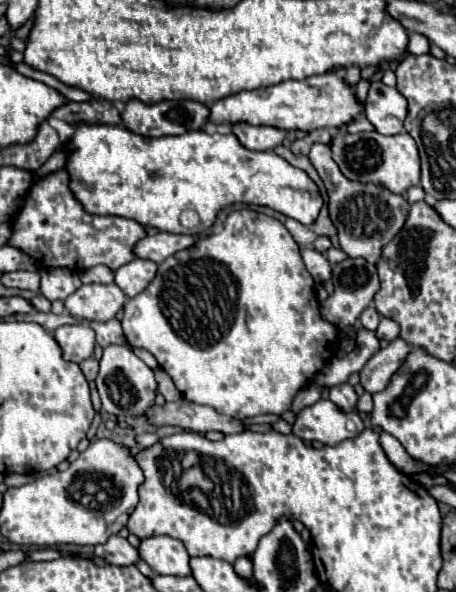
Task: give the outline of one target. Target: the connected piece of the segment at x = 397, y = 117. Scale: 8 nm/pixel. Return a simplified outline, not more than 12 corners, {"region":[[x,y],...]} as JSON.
{"region":[[371,81],[365,117],[375,131],[403,131],[407,101],[395,87]]}

